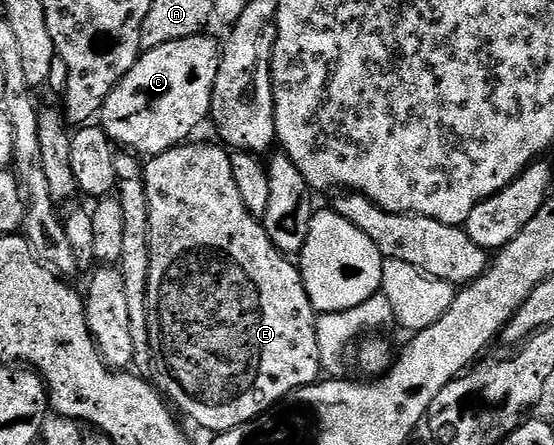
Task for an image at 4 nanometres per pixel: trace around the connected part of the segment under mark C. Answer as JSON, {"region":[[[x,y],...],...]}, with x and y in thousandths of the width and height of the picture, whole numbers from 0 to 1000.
{"region":[[[363,74],[260,115],[242,155],[235,155],[235,164],[227,164],[227,173],[220,173],[220,182],[202,202],[199,218],[191,218],[177,261],[179,283],[186,285],[204,321],[253,353],[291,348],[345,315],[354,285],[365,283],[368,267],[372,276],[383,256],[383,211],[395,164],[399,108],[399,99],[390,99],[375,74]]]}

